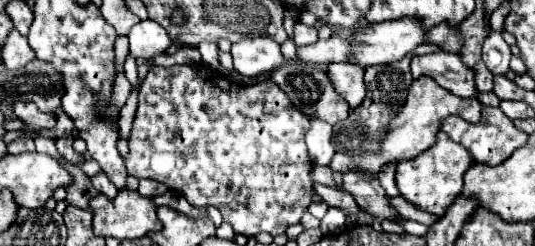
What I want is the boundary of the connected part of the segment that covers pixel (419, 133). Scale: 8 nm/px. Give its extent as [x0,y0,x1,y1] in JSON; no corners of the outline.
[330,76,482,174]

